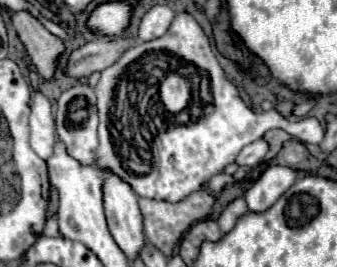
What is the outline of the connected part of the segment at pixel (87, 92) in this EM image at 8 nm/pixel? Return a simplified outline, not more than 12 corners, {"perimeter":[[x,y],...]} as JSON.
{"perimeter":[[87,82],[57,102],[57,136],[81,164],[97,148],[97,98]]}

